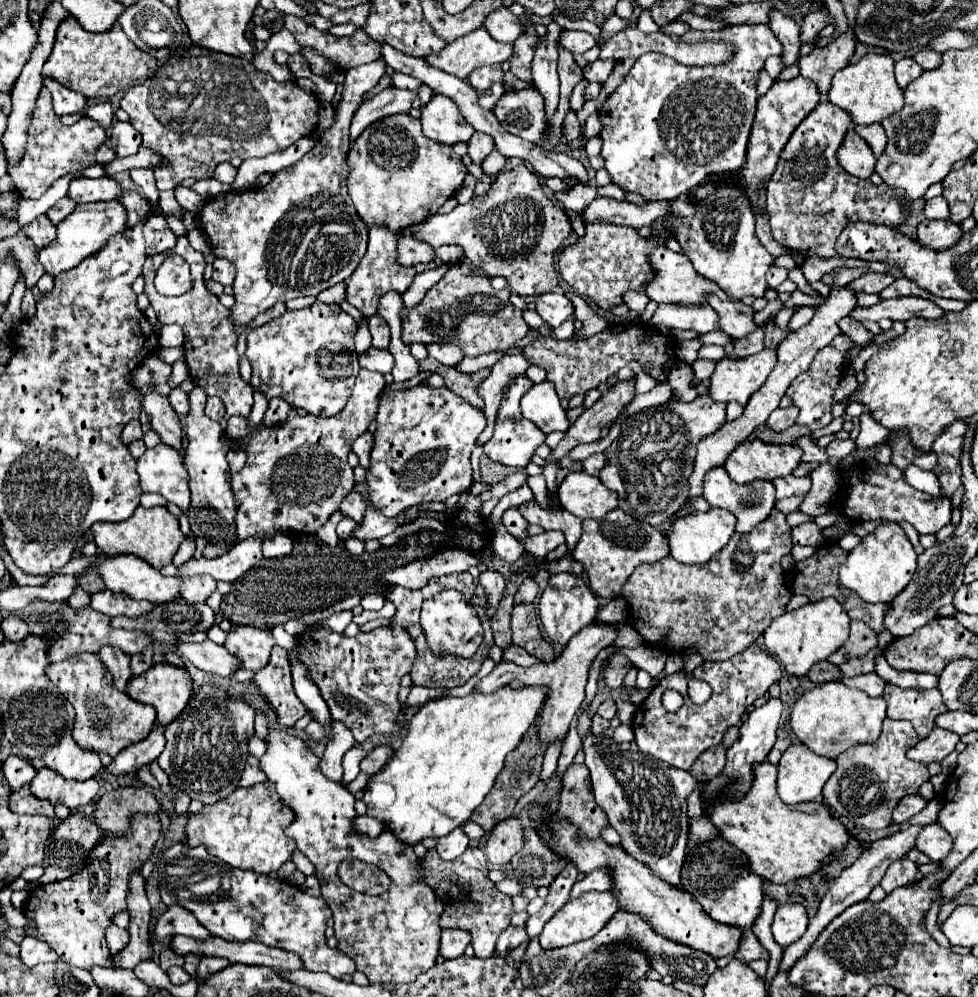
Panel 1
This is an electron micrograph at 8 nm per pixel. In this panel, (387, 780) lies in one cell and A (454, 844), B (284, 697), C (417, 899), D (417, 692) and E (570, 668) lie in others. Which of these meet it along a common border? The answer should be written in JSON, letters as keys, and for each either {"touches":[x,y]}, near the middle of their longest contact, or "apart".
{"A":{"touches":[450,831]},"B":"apart","C":{"touches":[397,838]},"D":{"touches":[431,700]},"E":{"touches":[547,694]}}

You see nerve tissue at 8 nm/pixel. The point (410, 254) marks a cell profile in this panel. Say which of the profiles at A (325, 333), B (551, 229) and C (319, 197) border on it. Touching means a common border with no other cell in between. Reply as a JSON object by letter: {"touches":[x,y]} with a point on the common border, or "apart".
{"A":"apart","B":{"touches":[420,241]},"C":"apart"}

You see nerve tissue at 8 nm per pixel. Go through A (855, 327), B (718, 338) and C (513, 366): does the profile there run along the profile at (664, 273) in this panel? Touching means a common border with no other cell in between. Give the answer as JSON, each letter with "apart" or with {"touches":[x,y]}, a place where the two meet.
{"A":"apart","B":"apart","C":"apart"}

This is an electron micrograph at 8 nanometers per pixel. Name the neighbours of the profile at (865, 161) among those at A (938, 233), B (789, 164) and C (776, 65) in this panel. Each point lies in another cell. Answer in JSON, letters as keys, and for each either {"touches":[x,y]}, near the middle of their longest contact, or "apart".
{"A":"apart","B":{"touches":[843,167]},"C":"apart"}

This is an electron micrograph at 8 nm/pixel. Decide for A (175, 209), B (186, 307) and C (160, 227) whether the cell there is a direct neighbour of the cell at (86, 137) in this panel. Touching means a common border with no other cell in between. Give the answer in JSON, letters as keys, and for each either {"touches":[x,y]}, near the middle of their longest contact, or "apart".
{"A":"apart","B":"apart","C":"apart"}

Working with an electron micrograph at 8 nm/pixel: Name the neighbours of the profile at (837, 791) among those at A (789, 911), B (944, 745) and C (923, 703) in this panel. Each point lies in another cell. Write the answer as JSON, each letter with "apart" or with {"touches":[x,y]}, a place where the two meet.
{"A":"apart","B":{"touches":[912,759]},"C":{"touches":[907,721]}}

